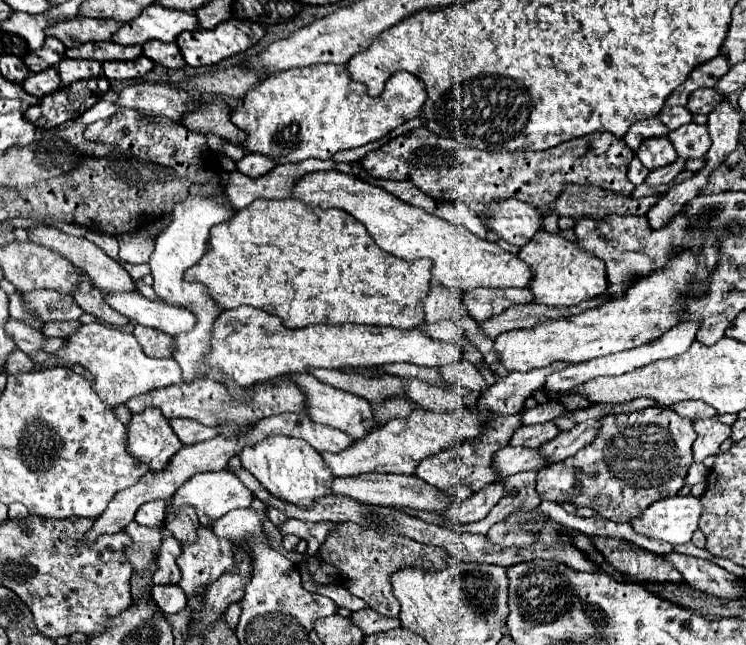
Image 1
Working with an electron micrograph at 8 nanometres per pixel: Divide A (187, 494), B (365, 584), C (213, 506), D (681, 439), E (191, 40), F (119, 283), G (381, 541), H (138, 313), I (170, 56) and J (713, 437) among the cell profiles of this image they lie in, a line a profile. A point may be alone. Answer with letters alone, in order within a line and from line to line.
A C
B G
D
E
F
H
I
J

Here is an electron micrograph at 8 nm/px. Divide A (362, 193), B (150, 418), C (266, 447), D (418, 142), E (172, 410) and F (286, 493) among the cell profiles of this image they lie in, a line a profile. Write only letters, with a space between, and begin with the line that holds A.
A
B
C F
D
E

